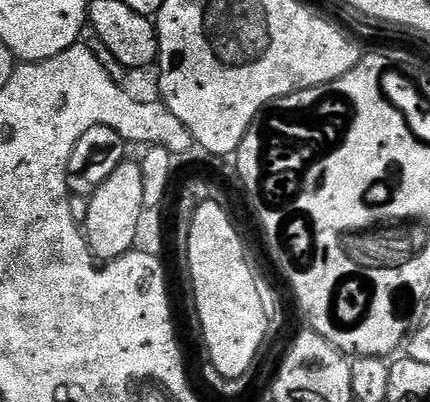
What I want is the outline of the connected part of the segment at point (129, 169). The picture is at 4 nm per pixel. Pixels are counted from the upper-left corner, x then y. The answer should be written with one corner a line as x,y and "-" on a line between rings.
126,161
118,165
118,169
114,169
114,173
110,173
102,185
98,185
88,203
89,213
82,230
93,256
100,261
111,261
120,255
127,255
134,248
138,219
144,211
142,169
139,162

